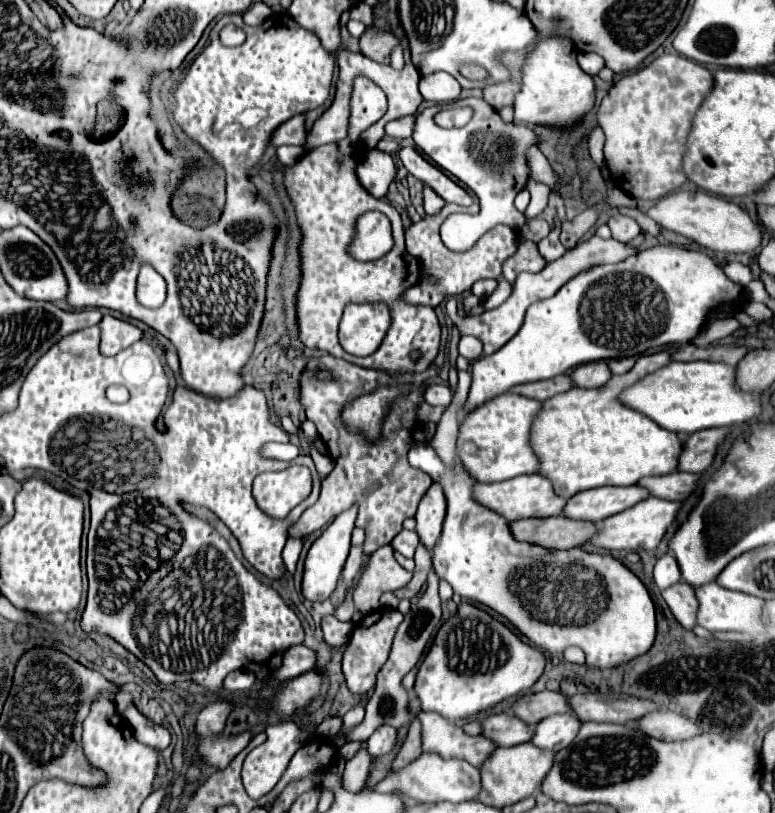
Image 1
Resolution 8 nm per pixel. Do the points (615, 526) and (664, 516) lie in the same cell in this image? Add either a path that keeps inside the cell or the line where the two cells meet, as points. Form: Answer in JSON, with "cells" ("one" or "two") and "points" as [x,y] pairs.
{"cells":"one","points":[[640,527]]}

